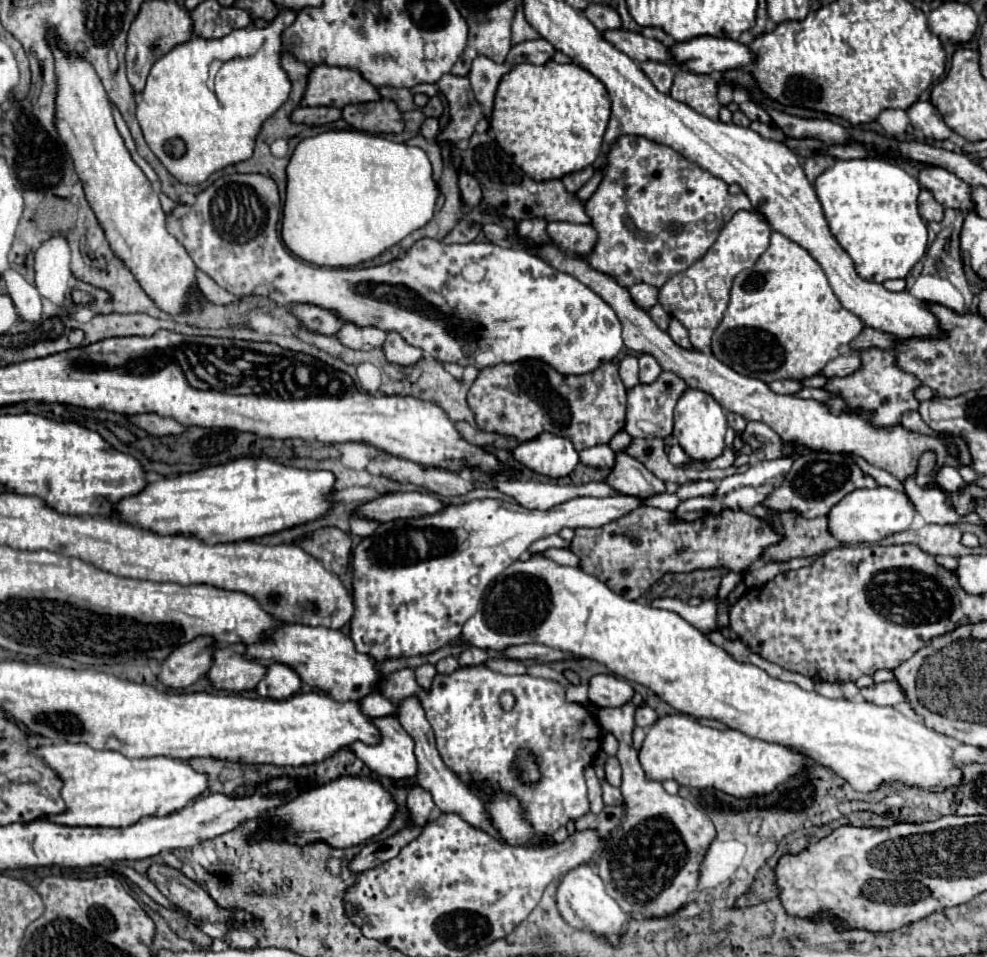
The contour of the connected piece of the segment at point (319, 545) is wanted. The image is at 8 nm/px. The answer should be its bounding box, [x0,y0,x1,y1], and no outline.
[298,527,352,575]

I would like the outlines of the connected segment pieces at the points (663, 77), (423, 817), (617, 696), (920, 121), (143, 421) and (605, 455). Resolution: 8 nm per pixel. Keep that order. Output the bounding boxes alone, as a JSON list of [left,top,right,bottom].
[[638,61,674,95],[408,783,434,825],[588,675,634,707],[906,101,952,139],[128,413,186,435],[580,445,614,469]]

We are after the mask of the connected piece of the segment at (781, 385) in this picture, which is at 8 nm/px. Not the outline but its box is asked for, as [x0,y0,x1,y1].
[770,379,804,395]

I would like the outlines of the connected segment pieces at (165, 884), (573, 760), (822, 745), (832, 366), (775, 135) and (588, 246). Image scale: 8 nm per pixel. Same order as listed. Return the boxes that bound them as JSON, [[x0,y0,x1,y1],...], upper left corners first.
[[146,865,230,923],[382,665,602,835],[460,553,962,791],[822,349,862,377],[750,121,784,141],[548,221,598,257]]

